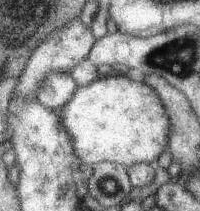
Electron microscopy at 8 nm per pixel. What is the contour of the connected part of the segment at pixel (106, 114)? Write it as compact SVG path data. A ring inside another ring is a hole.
M124 74L99 76L96 80L79 86L74 98L64 108L58 110L58 113L64 124L64 130L68 130L68 134L72 136L76 156L80 158L82 164L92 166L107 161L126 168L136 163L153 164L168 145L170 122L166 118L166 112L158 96L150 86L142 82L134 82Z

